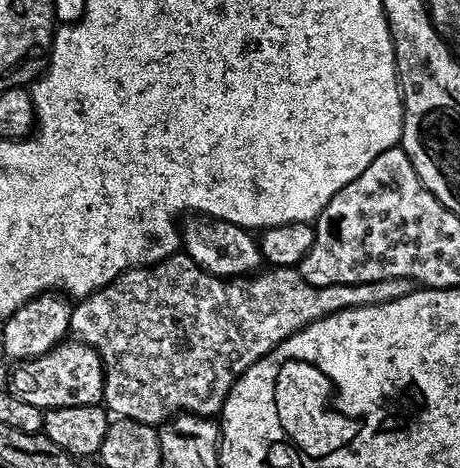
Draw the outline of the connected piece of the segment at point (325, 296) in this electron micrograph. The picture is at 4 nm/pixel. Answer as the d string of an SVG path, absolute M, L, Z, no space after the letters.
M184 252L168 256L159 262L153 262L150 266L135 266L133 270L124 271L119 278L109 282L104 288L92 292L89 296L81 299L70 311L70 334L77 341L88 344L102 357L102 368L106 372L106 382L102 386L104 406L111 415L119 418L131 418L137 422L149 422L161 424L174 417L179 412L201 414L203 416L218 416L222 413L222 405L226 402L228 392L233 388L234 381L240 377L256 360L260 360L268 352L275 350L288 336L300 332L308 324L320 320L329 314L335 314L348 308L357 306L371 306L381 302L391 302L397 298L408 296L412 289L412 283L408 278L389 278L388 280L376 280L364 284L328 284L317 286L308 284L304 276L300 276L297 268L289 266L276 266L263 268L249 276L241 278L218 278L215 274L209 274L188 257Z

